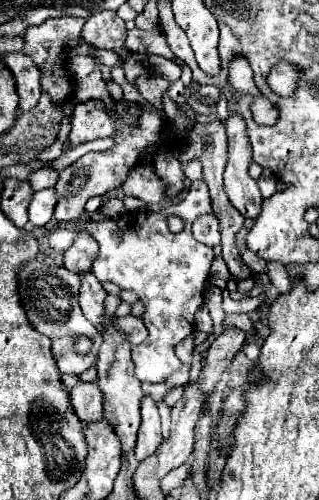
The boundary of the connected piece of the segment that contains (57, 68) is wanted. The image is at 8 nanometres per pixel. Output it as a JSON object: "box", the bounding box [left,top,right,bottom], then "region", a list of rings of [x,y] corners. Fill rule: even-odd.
{"box":[22,16,84,106],"region":[[[64,16],[64,18],[50,18],[46,22],[42,22],[40,26],[32,26],[26,30],[24,34],[24,48],[22,52],[26,56],[30,56],[34,60],[34,64],[42,70],[42,90],[50,94],[52,104],[54,106],[62,106],[74,92],[72,84],[74,80],[68,78],[68,54],[66,54],[66,44],[70,40],[78,40],[82,26],[84,26],[84,18],[72,18],[72,16]]]}

